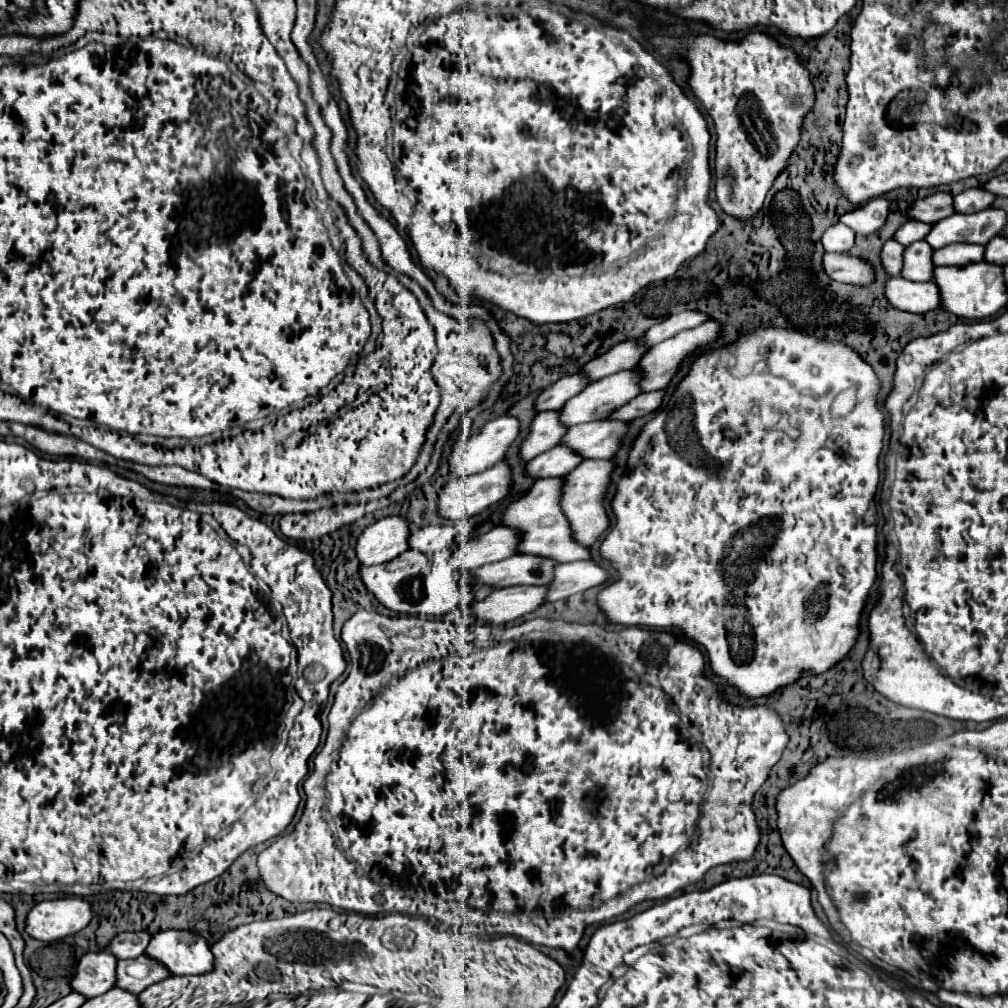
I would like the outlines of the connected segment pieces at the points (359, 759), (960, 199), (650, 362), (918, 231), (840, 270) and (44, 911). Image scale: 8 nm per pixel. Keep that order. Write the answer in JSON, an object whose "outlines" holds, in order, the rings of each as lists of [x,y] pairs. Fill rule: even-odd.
{"outlines":[[[[357,611],[357,613],[355,613],[355,615],[353,615],[353,617],[351,617],[351,619],[349,619],[349,621],[347,621],[347,623],[345,623],[345,625],[343,625],[343,631],[341,631],[341,639],[343,639],[343,643],[345,643],[345,645],[347,645],[347,649],[349,649],[349,657],[351,657],[351,663],[349,663],[349,675],[347,675],[347,679],[345,679],[345,681],[343,681],[343,683],[341,683],[341,685],[339,685],[339,687],[373,687],[373,695],[371,695],[371,697],[369,697],[369,701],[367,701],[367,703],[365,703],[365,707],[363,707],[363,709],[361,709],[361,713],[359,713],[359,715],[357,715],[357,717],[355,717],[355,719],[353,719],[353,721],[351,721],[351,711],[347,711],[347,715],[335,715],[335,707],[333,707],[333,709],[331,709],[331,713],[329,713],[329,733],[327,733],[327,743],[325,743],[325,749],[323,749],[323,751],[321,751],[321,753],[319,753],[319,755],[317,755],[317,756],[316,756],[316,757],[315,757],[315,759],[314,759],[314,761],[313,761],[313,762],[314,762],[314,765],[315,765],[315,771],[313,771],[313,773],[312,773],[312,774],[311,774],[311,775],[309,775],[309,776],[308,776],[308,777],[309,777],[309,778],[307,778],[307,779],[306,779],[306,781],[305,781],[305,793],[307,793],[307,803],[305,803],[305,811],[303,811],[303,815],[301,815],[301,821],[299,821],[299,823],[297,823],[297,825],[295,825],[295,829],[293,829],[293,831],[291,831],[291,833],[287,833],[287,835],[279,835],[279,839],[273,839],[273,841],[271,841],[271,845],[269,845],[269,847],[267,847],[267,849],[263,849],[263,851],[261,851],[261,853],[259,853],[259,857],[257,857],[257,863],[259,863],[259,871],[261,871],[261,877],[263,877],[263,883],[265,883],[265,885],[267,885],[267,887],[269,887],[269,889],[271,889],[271,891],[273,891],[273,893],[277,893],[277,895],[279,895],[279,897],[283,897],[283,899],[287,899],[287,901],[305,901],[305,903],[329,903],[329,905],[333,905],[333,907],[341,907],[341,909],[347,909],[347,911],[355,911],[355,913],[365,913],[365,915],[391,915],[391,913],[401,913],[401,915],[413,915],[413,917],[425,917],[425,919],[429,919],[429,921],[433,921],[433,919],[435,919],[435,921],[437,921],[437,923],[441,923],[441,927],[461,927],[461,929],[463,929],[463,934],[462,934],[462,935],[463,935],[463,937],[467,937],[467,931],[465,931],[465,925],[466,925],[466,926],[467,926],[467,927],[469,927],[469,929],[471,929],[471,933],[473,933],[473,935],[479,935],[479,937],[483,937],[483,935],[489,935],[489,937],[491,937],[491,935],[517,935],[517,937],[521,937],[521,939],[525,939],[525,941],[529,941],[529,943],[533,943],[533,945],[545,945],[545,947],[559,947],[559,949],[565,949],[565,951],[573,951],[573,949],[575,949],[575,947],[577,947],[577,945],[579,945],[579,941],[581,941],[581,937],[583,937],[583,931],[585,931],[585,927],[587,927],[587,925],[591,925],[591,923],[599,923],[599,921],[605,921],[605,919],[613,919],[613,917],[617,917],[617,915],[621,915],[621,913],[625,913],[625,911],[627,911],[627,909],[631,909],[631,907],[633,907],[633,905],[637,905],[637,903],[641,903],[641,901],[645,901],[645,899],[663,899],[663,897],[669,897],[669,895],[673,895],[673,893],[675,893],[675,891],[681,891],[681,889],[685,889],[685,887],[687,887],[687,885],[691,885],[691,883],[697,883],[697,881],[701,881],[701,879],[703,879],[703,877],[705,877],[705,875],[707,875],[707,873],[709,873],[709,871],[711,871],[711,869],[713,869],[713,867],[717,867],[717,865],[725,865],[725,863],[735,863],[735,861],[749,861],[749,859],[751,859],[751,857],[753,857],[753,853],[755,853],[755,849],[757,849],[757,846],[758,846],[758,845],[759,845],[759,839],[761,839],[761,831],[759,831],[759,825],[757,825],[757,815],[755,815],[755,811],[753,811],[753,797],[755,797],[755,793],[757,793],[757,791],[759,791],[759,789],[761,789],[761,785],[763,785],[763,783],[765,783],[765,781],[767,781],[767,777],[769,777],[769,771],[771,771],[771,767],[773,767],[773,765],[775,765],[775,763],[777,763],[777,761],[779,761],[779,759],[781,759],[781,755],[783,755],[783,749],[785,749],[785,747],[787,747],[787,743],[789,743],[789,735],[787,735],[787,731],[785,731],[785,723],[783,723],[783,719],[781,719],[781,715],[779,715],[779,713],[777,713],[777,711],[773,711],[773,709],[769,709],[769,707],[765,707],[765,705],[751,705],[751,707],[741,707],[741,705],[731,705],[731,703],[729,703],[729,699],[725,699],[725,695],[723,695],[723,693],[719,693],[719,689],[721,689],[721,685],[719,685],[719,683],[715,683],[715,681],[713,681],[713,679],[707,679],[707,677],[705,677],[705,675],[703,675],[703,671],[705,671],[705,663],[703,663],[703,654],[702,654],[702,653],[701,653],[701,652],[700,652],[700,651],[697,651],[697,647],[693,647],[693,645],[691,645],[691,643],[687,643],[687,652],[686,652],[686,651],[685,651],[685,650],[683,650],[683,641],[679,641],[679,639],[675,639],[675,637],[673,637],[673,639],[665,639],[665,645],[663,645],[663,639],[661,639],[661,637],[659,637],[659,631],[649,631],[649,629],[639,629],[639,627],[625,627],[625,629],[623,629],[623,631],[607,631],[607,630],[605,630],[605,628],[604,628],[604,627],[602,627],[602,626],[600,626],[600,625],[598,625],[598,624],[596,624],[596,623],[591,623],[591,624],[581,624],[581,623],[565,623],[565,621],[553,621],[553,619],[533,619],[533,621],[527,621],[527,623],[523,623],[523,625],[517,625],[517,627],[507,627],[507,629],[503,629],[503,635],[499,635],[499,639],[495,639],[495,631],[477,631],[477,629],[475,629],[475,627],[473,627],[473,625],[465,625],[465,623],[453,623],[453,621],[445,621],[445,619],[437,619],[437,617],[431,617],[431,619],[427,619],[427,617],[423,617],[423,615],[411,615],[411,617],[389,617],[389,615],[381,615],[381,613],[375,613],[375,611]],[[655,667],[667,667],[667,671],[674,671],[674,672],[672,672],[672,674],[670,674],[670,672],[668,672],[668,674],[669,674],[669,675],[667,675],[667,679],[655,679]],[[679,711],[681,711],[681,713],[685,713],[685,715],[689,715],[689,721],[691,721],[691,723],[695,723],[695,725],[697,725],[697,727],[699,727],[699,729],[701,729],[701,733],[703,733],[703,745],[705,745],[705,747],[707,747],[707,749],[709,749],[709,753],[711,753],[711,777],[713,777],[713,779],[715,779],[715,782],[714,782],[714,783],[713,783],[713,789],[712,789],[712,791],[711,791],[711,789],[709,789],[709,783],[703,783],[703,779],[707,779],[707,773],[705,773],[705,769],[703,769],[703,753],[701,753],[701,749],[699,749],[699,745],[697,745],[697,743],[695,743],[695,739],[693,739],[693,737],[691,737],[691,735],[689,735],[689,733],[687,733],[687,735],[685,735],[685,733],[683,733],[683,731],[681,731],[681,717],[679,717]],[[335,747],[339,747],[339,753],[335,753],[335,755],[333,755],[333,761],[331,761],[331,767],[329,767],[329,771],[327,771],[327,759],[331,759],[331,751],[335,751]],[[459,905],[463,905],[463,907],[467,907],[467,909],[475,909],[475,911],[453,911],[453,909],[459,909]]],[[[983,187],[967,189],[959,195],[955,195],[955,211],[957,213],[975,213],[975,211],[991,207],[993,201],[995,201],[995,195],[985,191]]],[[[707,321],[699,327],[681,331],[679,335],[657,343],[651,347],[645,355],[645,359],[639,361],[643,375],[641,387],[643,391],[657,391],[665,389],[675,373],[679,371],[681,363],[697,349],[717,341],[721,337],[721,323],[719,321]]],[[[911,219],[911,221],[907,221],[907,223],[895,233],[895,239],[897,239],[899,243],[903,243],[903,245],[911,245],[911,243],[915,243],[915,241],[923,241],[923,239],[929,235],[931,227],[933,227],[931,223],[923,223],[923,221]]],[[[825,253],[823,267],[827,275],[839,283],[849,283],[857,287],[867,287],[875,281],[875,267],[853,255],[839,255],[839,253]]],[[[51,899],[37,903],[27,915],[27,933],[39,941],[57,941],[85,929],[93,909],[83,899]]]]}

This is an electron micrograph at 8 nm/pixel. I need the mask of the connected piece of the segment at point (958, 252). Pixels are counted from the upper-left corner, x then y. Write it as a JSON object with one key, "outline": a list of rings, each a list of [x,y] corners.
{"outline":[[[955,243],[953,247],[943,247],[933,253],[935,265],[957,265],[965,267],[967,263],[983,261],[985,247],[983,245],[971,245],[971,243]]]}

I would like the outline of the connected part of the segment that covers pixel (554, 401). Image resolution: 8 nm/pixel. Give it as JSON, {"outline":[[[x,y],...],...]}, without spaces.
{"outline":[[[575,373],[575,375],[567,375],[563,379],[559,379],[555,385],[551,385],[549,389],[545,389],[539,397],[537,397],[537,411],[547,411],[547,409],[559,409],[563,407],[571,397],[579,395],[579,391],[583,391],[583,387],[587,387],[591,383],[591,379],[587,379],[585,373]]]}

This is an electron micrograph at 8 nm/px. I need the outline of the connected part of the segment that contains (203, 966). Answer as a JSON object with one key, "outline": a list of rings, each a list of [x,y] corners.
{"outline":[[[161,931],[151,937],[151,947],[145,951],[147,955],[159,959],[173,975],[203,975],[207,971],[213,971],[215,967],[215,955],[211,953],[211,945],[205,937],[193,931]]]}

